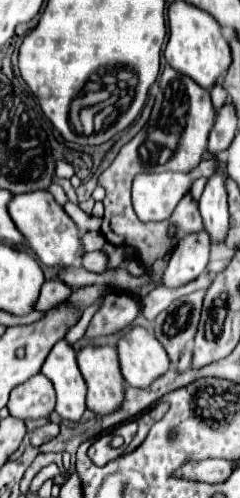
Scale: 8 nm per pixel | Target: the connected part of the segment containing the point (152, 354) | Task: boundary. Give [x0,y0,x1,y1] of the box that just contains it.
[118,327,170,387]

